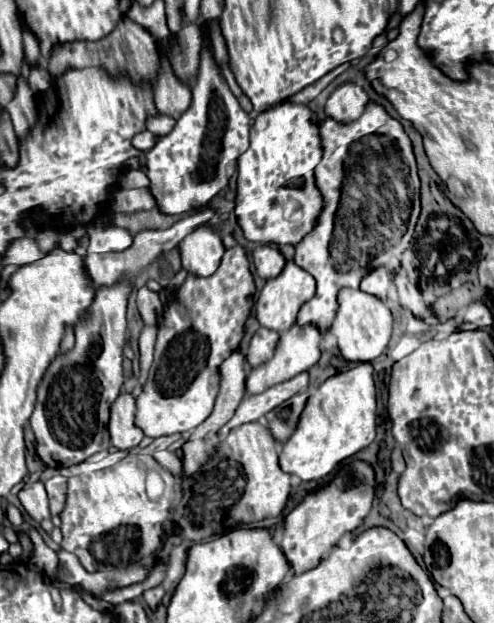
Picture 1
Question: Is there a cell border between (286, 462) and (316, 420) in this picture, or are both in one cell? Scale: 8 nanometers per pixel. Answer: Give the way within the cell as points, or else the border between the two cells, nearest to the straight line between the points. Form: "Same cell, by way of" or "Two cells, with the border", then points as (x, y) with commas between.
Same cell, by way of (284, 461), (313, 445)

